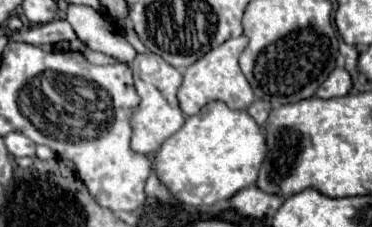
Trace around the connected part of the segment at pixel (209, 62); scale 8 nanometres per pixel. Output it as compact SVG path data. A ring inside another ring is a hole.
M245 35L229 39L223 45L211 49L207 55L203 55L199 61L195 61L191 67L185 69L183 83L177 91L179 109L183 111L183 115L199 113L199 109L209 101L225 101L227 107L237 109L237 111L249 109L249 105L253 103L253 91L251 91L251 87L249 87L249 83L247 83L247 79L241 73L239 63L237 63L237 59L245 47L247 47Z

